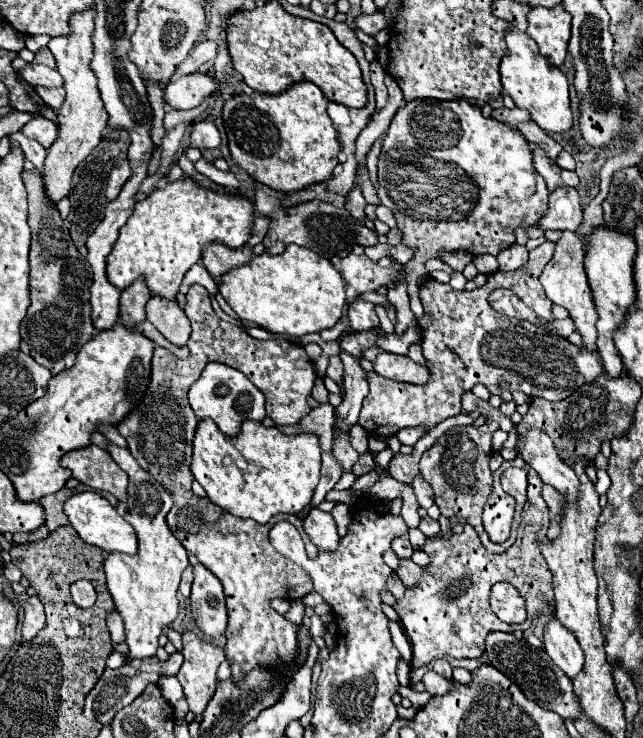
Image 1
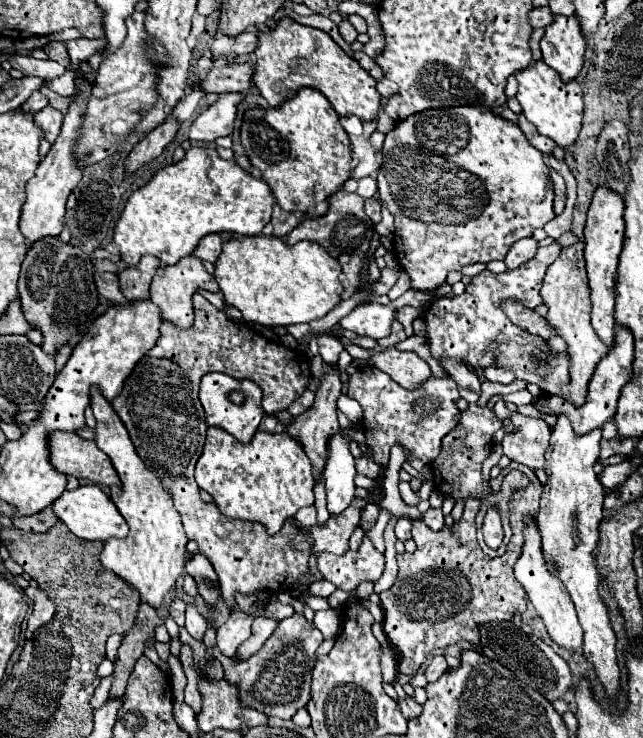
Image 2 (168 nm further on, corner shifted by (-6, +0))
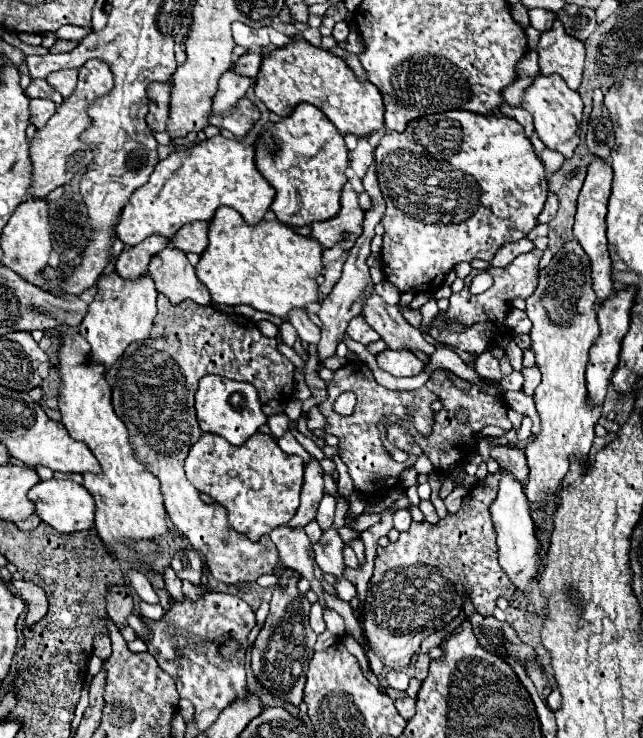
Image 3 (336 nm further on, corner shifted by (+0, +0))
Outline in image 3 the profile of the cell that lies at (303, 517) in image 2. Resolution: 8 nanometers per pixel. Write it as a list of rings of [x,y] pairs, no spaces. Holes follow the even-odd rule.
[[[280,526],[276,530],[272,530],[270,534],[270,540],[276,544],[276,550],[278,550],[278,556],[282,560],[284,566],[288,568],[296,568],[302,576],[310,576],[312,580],[312,590],[318,594],[318,602],[322,606],[324,604],[324,598],[322,598],[322,584],[314,578],[314,572],[312,572],[312,560],[308,556],[308,548],[310,548],[310,540],[306,536],[306,532],[302,528],[298,530],[292,530],[288,526]]]

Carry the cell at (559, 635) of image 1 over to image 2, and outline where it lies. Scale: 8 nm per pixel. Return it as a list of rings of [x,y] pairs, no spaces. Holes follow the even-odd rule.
[[[528,522],[528,526],[524,530],[524,538],[526,538],[526,542],[524,542],[522,556],[520,556],[520,560],[518,560],[516,568],[514,568],[516,580],[526,588],[528,600],[534,604],[538,616],[544,620],[550,638],[560,648],[582,656],[582,628],[578,624],[574,604],[572,604],[566,588],[562,588],[562,582],[546,568],[546,560],[542,556],[542,548],[540,548],[540,534],[538,534],[538,528],[536,528],[534,522]]]

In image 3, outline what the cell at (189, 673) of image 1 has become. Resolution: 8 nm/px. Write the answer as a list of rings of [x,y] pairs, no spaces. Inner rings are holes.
[[[166,566],[166,568],[164,568],[164,586],[166,586],[166,590],[170,592],[170,596],[172,596],[172,598],[182,600],[182,590],[180,590],[182,580],[176,576],[176,572],[174,572],[170,566]]]

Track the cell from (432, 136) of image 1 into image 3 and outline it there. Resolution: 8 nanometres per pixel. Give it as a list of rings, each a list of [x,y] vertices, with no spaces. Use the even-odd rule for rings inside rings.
[[[450,110],[442,114],[432,114],[420,120],[412,120],[412,124],[408,124],[404,132],[384,134],[384,138],[380,140],[380,146],[374,152],[376,152],[376,174],[380,176],[380,188],[386,200],[386,212],[382,218],[382,226],[386,228],[384,246],[382,246],[382,268],[384,268],[386,280],[394,284],[400,292],[406,292],[406,290],[434,292],[436,284],[442,284],[444,276],[450,270],[454,270],[456,264],[470,262],[474,258],[490,260],[504,242],[516,242],[524,238],[536,226],[536,216],[540,214],[546,202],[546,196],[548,196],[544,164],[536,156],[530,140],[524,134],[524,128],[516,120],[506,118],[506,116],[482,116],[482,114],[468,112],[468,110]]]

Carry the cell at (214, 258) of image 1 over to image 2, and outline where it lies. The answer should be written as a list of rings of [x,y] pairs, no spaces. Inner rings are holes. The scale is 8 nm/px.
[[[218,232],[218,234],[214,234],[214,236],[208,236],[206,240],[202,240],[200,248],[194,250],[194,256],[198,256],[198,258],[204,260],[204,262],[214,264],[214,262],[218,260],[220,252],[222,252],[222,244],[228,242],[230,238],[232,238],[232,234],[226,234],[226,232]]]

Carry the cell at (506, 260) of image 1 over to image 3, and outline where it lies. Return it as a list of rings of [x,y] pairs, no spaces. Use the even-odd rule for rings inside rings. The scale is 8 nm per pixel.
[[[522,238],[520,242],[506,242],[498,248],[494,258],[490,260],[490,266],[508,266],[516,256],[526,254],[534,248],[534,244],[528,238]]]

